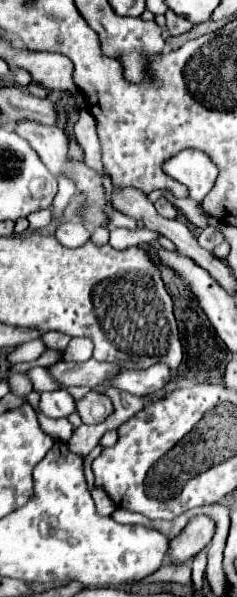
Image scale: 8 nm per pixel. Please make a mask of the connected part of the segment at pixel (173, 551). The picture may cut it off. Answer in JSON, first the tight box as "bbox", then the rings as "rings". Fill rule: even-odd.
{"bbox":[167,515,215,563],"rings":[[[197,515],[193,517],[187,527],[169,543],[167,551],[167,563],[189,563],[199,551],[207,547],[215,533],[215,523],[205,517]]]}

